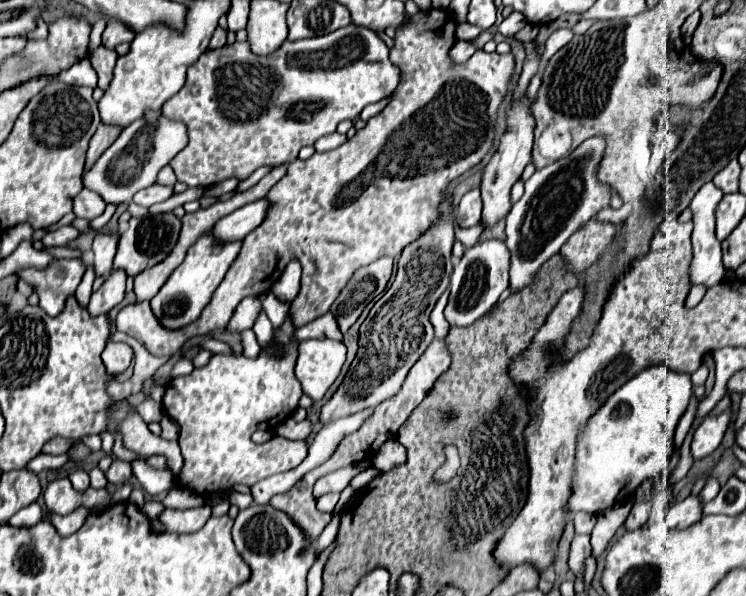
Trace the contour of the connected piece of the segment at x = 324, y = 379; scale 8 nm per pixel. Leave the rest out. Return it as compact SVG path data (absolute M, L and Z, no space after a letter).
M304 340L298 352L296 378L304 394L316 402L338 378L346 360L346 346L342 340Z

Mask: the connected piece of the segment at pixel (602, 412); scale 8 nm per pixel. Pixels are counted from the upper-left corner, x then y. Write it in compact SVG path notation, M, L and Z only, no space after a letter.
M664 364L650 366L642 370L638 376L628 380L624 386L620 386L602 408L584 424L584 432L578 442L576 450L576 476L572 486L572 498L568 502L568 510L580 512L592 512L600 514L612 504L630 498L638 484L642 484L646 478L660 476L666 470L666 462L674 450L674 430L684 414L688 400L692 396L692 380L690 374L678 374L668 370Z

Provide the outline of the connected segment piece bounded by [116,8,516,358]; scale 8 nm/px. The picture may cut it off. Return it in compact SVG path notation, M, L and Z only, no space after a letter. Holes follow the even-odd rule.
M432 8L412 16L410 26L396 32L390 60L392 64L398 64L400 82L392 92L388 106L380 114L372 116L366 126L342 146L324 154L316 152L308 160L298 158L288 166L288 172L280 178L278 184L272 186L266 196L268 212L264 222L244 238L238 258L232 262L210 304L194 324L170 332L158 324L150 310L150 302L144 300L128 304L118 312L116 330L136 338L152 356L160 358L178 352L188 338L206 334L228 343L234 348L234 354L242 354L240 336L228 332L226 324L230 322L240 300L270 290L270 286L294 256L302 264L302 276L300 291L291 303L289 313L292 314L294 325L299 328L330 310L332 302L338 298L358 268L368 266L382 256L400 256L404 246L408 246L412 240L418 240L426 228L432 228L432 224L440 220L440 204L446 200L444 190L448 184L480 164L480 160L490 152L496 136L498 108L510 88L512 68L516 68L514 54L486 50L476 50L476 54L466 64L452 64L448 58L448 47L456 42L456 24L457 20L452 13ZM446 13L449 14L442 25L442 14Z

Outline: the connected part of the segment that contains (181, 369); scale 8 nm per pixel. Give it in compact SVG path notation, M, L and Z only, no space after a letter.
M183 358L174 364L169 377L175 378L176 376L188 375L193 371L193 369L194 365L191 359Z

